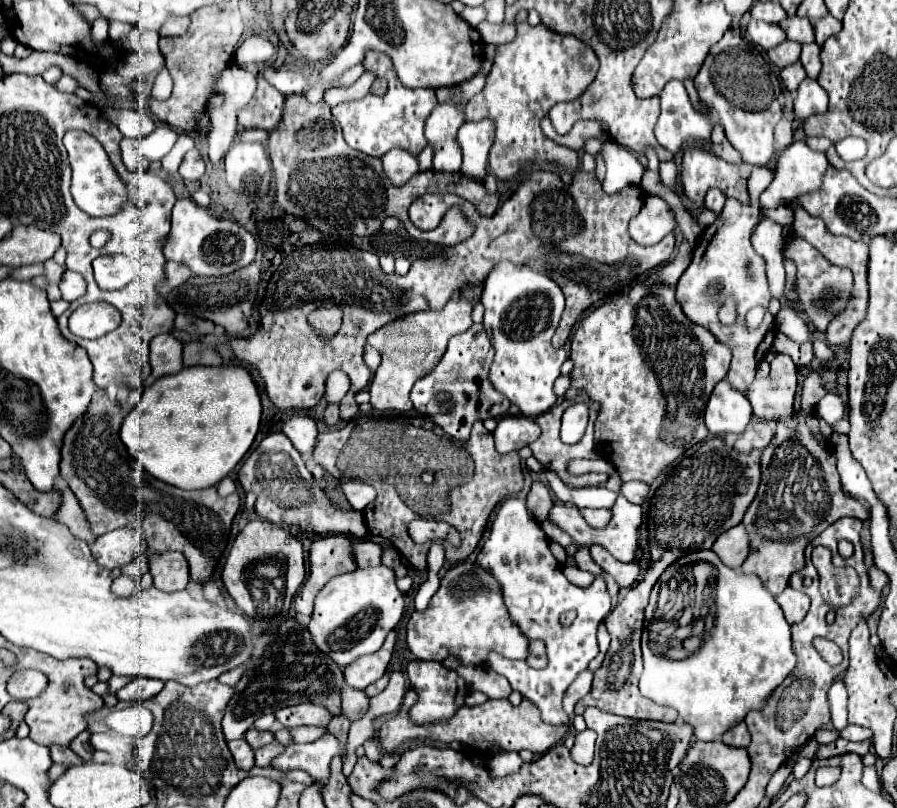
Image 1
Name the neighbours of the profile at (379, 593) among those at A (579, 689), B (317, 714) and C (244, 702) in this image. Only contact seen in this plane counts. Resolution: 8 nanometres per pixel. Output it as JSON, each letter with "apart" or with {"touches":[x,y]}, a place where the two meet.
{"A":"apart","B":"apart","C":{"touches":[320,650]}}

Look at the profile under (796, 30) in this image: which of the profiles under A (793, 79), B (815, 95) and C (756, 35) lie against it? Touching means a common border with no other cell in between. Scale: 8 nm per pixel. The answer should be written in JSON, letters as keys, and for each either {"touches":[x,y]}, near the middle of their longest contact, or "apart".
{"A":"apart","B":"apart","C":{"touches":[783,31]}}

